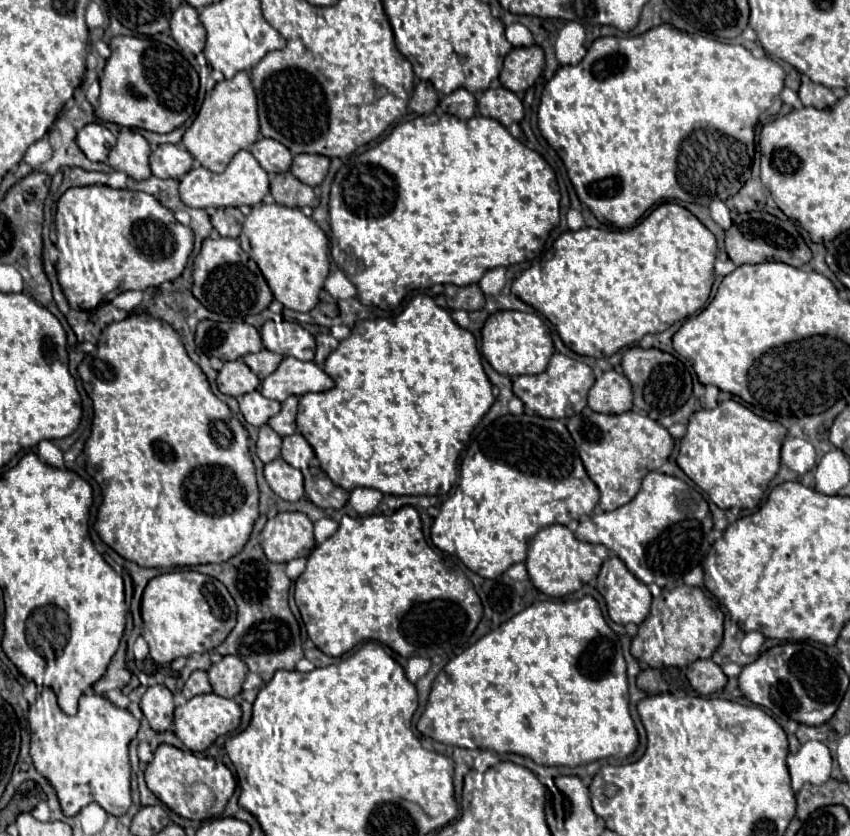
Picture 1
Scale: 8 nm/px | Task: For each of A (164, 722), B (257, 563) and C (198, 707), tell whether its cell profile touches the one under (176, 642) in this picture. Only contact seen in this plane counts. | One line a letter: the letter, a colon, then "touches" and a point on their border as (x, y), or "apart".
A: apart
B: touches (228, 593)
C: apart

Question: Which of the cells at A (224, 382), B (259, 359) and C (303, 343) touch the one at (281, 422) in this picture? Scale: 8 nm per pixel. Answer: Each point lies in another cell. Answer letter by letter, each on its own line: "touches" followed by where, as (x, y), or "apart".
A: apart
B: apart
C: apart

